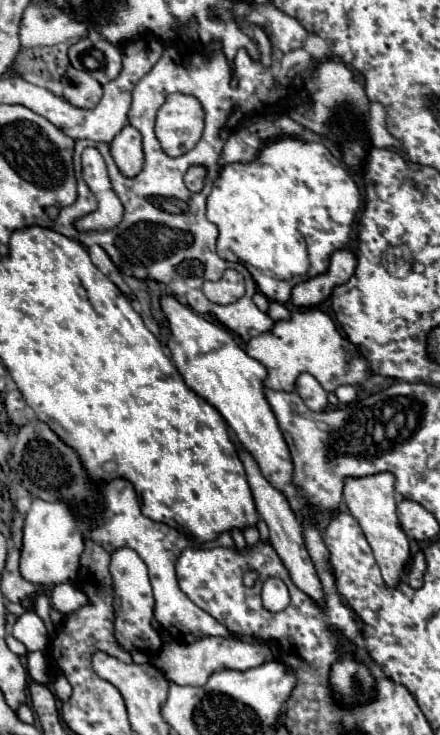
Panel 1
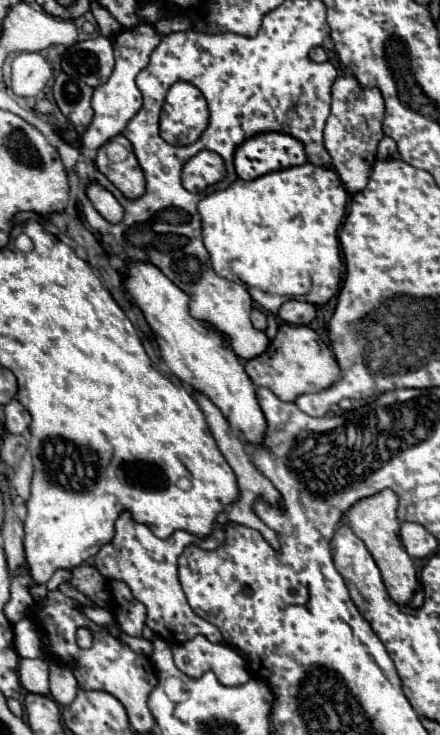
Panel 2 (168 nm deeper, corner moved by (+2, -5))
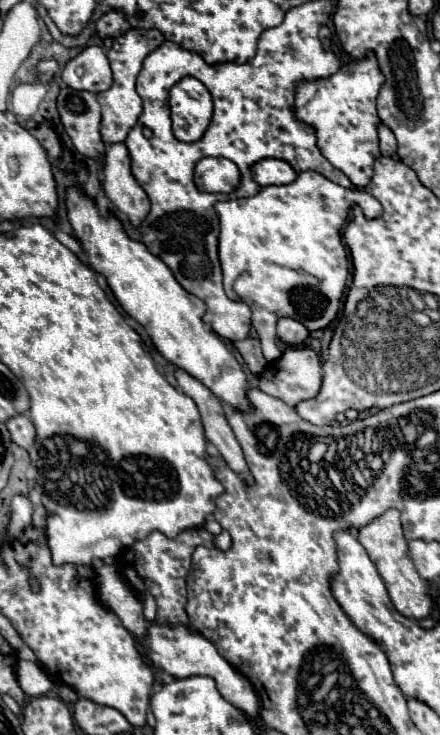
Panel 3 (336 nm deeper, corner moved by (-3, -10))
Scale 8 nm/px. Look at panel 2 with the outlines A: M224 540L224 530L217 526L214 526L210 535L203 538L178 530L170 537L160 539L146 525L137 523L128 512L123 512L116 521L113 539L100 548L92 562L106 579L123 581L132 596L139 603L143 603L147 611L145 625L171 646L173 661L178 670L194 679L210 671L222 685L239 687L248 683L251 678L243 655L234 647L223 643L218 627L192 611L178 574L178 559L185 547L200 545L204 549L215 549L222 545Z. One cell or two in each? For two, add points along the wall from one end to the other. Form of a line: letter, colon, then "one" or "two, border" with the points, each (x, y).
A: two, border (222, 642), (211, 641), (202, 634), (196, 634), (192, 638), (171, 646)

